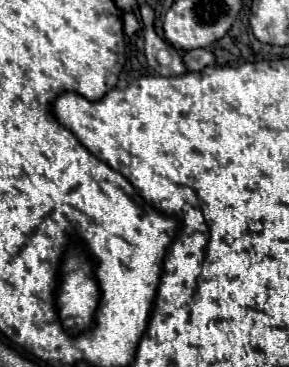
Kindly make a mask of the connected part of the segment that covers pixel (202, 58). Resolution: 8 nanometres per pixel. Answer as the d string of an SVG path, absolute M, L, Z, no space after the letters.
M189 50L183 54L183 64L187 70L203 70L205 66L211 66L215 62L215 56L209 50Z

